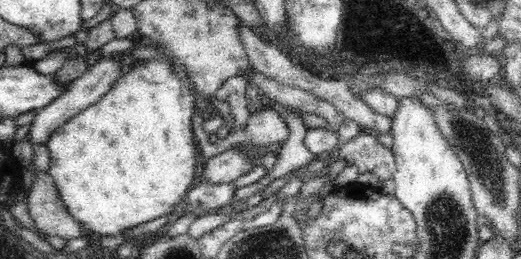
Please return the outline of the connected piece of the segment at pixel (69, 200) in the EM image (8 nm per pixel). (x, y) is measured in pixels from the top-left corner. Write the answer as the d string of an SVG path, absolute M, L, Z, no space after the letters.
M164 58L147 59L135 68L122 70L121 76L113 81L112 87L96 103L89 105L84 111L74 115L68 123L64 123L62 127L51 133L50 139L46 143L51 157L48 172L52 175L67 210L82 223L84 230L90 231L95 236L115 236L140 225L140 223L170 214L175 207L183 206L184 197L196 177L194 171L196 171L198 145L192 130L192 115L197 107L197 102L192 97L190 84L176 76Z

